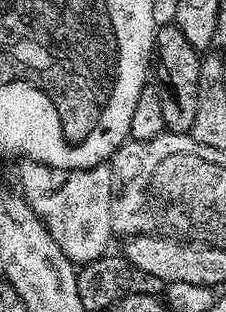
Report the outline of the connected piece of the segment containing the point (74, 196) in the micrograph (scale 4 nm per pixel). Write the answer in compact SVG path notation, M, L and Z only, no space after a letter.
M31 161L21 162L20 187L23 198L32 206L34 213L43 221L45 229L58 241L58 249L66 253L66 257L74 265L83 265L94 261L109 250L108 242L114 239L110 225L110 205L114 194L112 169L107 162L99 163L97 167L87 167L77 171L63 171L47 167Z

